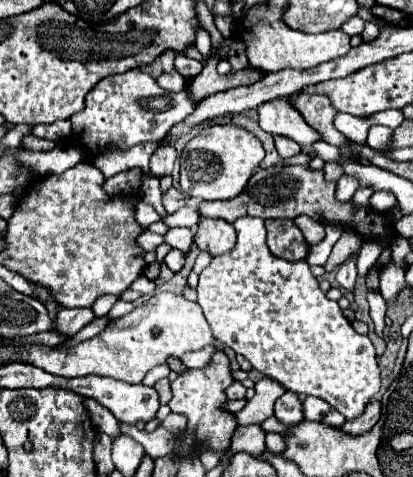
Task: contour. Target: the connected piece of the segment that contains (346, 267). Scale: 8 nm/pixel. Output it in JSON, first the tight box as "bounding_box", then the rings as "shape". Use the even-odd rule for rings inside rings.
{"bounding_box":[337,257,357,291],"shape":[[[351,257],[351,259],[345,261],[345,263],[339,267],[339,271],[337,271],[337,281],[339,281],[339,285],[345,287],[347,291],[353,291],[353,289],[355,289],[355,273],[357,273],[357,269],[355,269],[355,257]]]}

